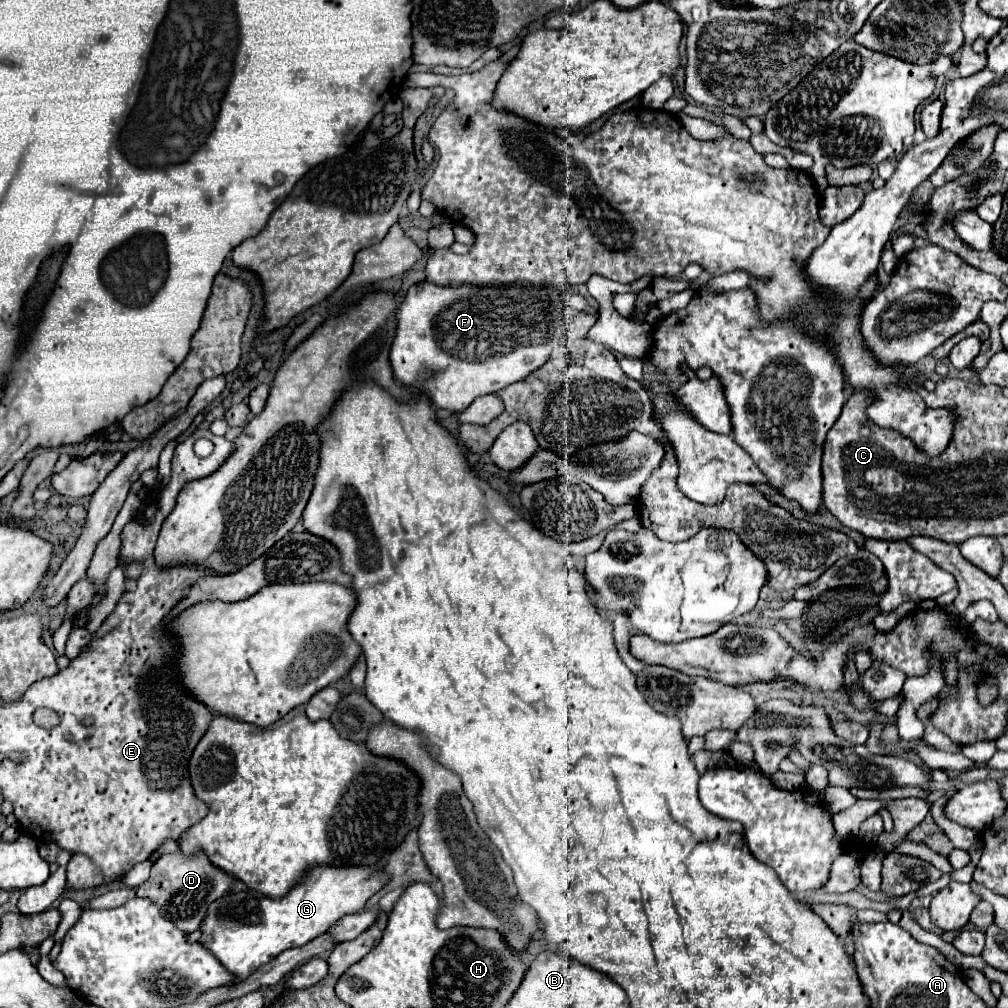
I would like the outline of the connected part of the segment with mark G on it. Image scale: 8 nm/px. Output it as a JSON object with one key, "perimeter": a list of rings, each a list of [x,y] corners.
{"perimeter":[[[330,866],[308,868],[300,884],[290,888],[284,898],[254,898],[246,892],[224,894],[208,908],[200,942],[236,976],[236,982],[254,974],[262,964],[274,960],[280,952],[304,946],[324,934],[328,926],[346,914],[364,910],[364,904],[386,882],[388,872],[370,866]]]}

